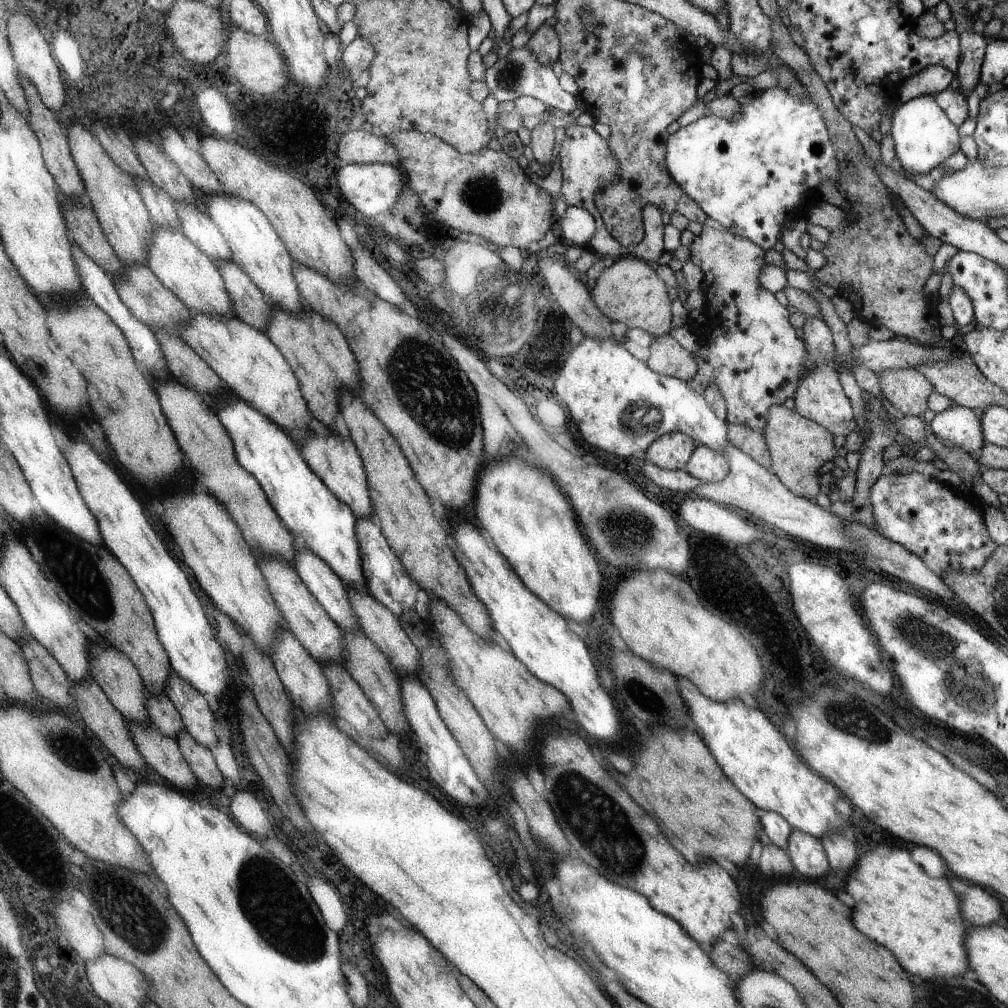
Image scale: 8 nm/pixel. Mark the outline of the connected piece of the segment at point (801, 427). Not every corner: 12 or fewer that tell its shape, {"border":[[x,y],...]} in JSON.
{"border":[[772,407],[771,471],[796,495],[820,492],[836,456],[824,425]]}

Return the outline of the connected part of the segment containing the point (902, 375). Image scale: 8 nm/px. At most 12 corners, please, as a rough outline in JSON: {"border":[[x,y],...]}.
{"border":[[886,369],[881,392],[901,412],[919,417],[935,391],[918,369]]}

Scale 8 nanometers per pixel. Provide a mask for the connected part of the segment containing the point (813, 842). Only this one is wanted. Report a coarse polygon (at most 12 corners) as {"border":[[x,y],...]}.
{"border":[[792,829],[785,850],[794,874],[818,880],[831,868],[821,840]]}

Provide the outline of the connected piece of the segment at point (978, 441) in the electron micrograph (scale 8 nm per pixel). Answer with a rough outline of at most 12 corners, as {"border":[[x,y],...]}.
{"border":[[954,404],[930,428],[976,454],[986,443],[979,414]]}

